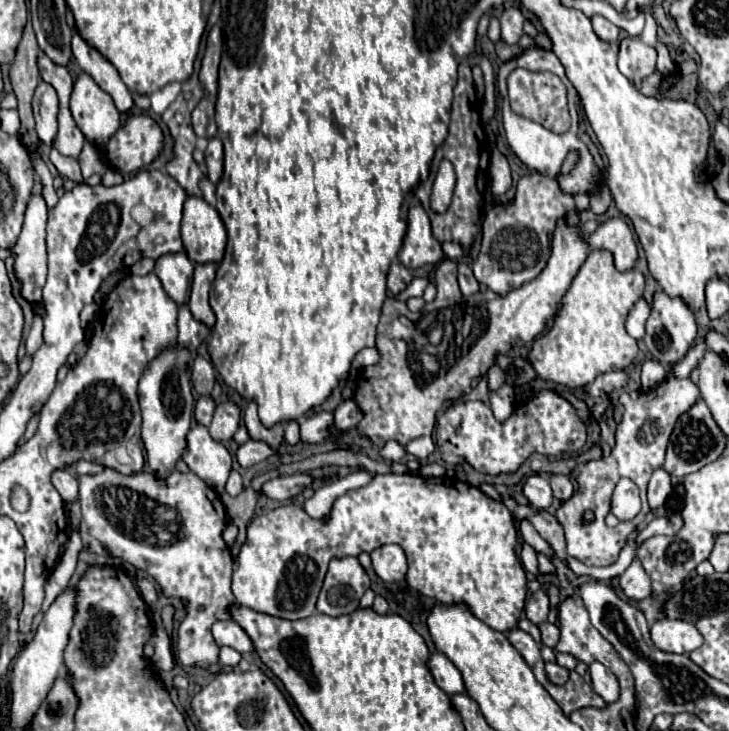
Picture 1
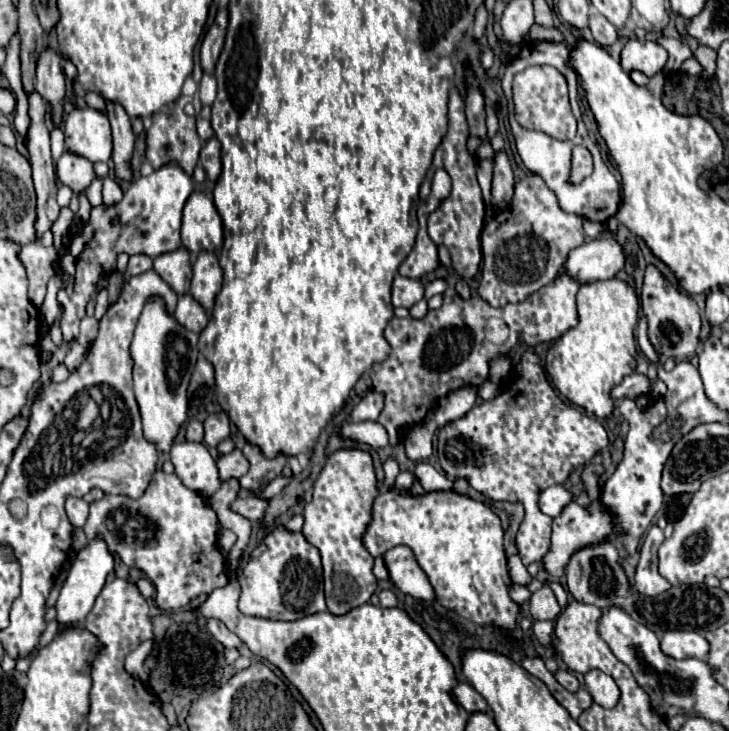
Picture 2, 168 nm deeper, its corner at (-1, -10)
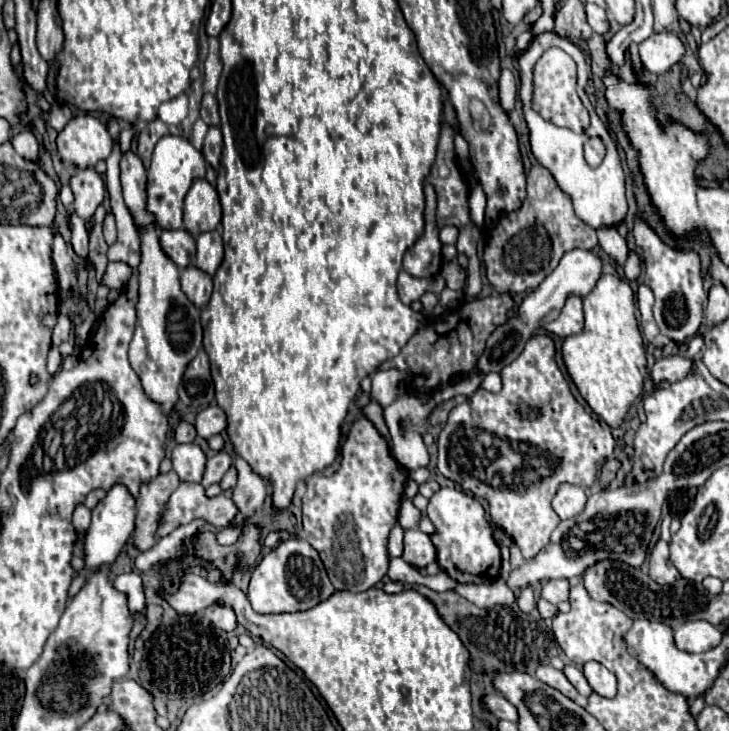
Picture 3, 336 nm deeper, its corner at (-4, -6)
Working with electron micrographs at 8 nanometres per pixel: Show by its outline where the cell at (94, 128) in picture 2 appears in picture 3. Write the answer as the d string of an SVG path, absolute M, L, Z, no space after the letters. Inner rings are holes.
M75 116L57 136L57 150L65 164L91 168L111 154L113 140L105 124L91 116Z

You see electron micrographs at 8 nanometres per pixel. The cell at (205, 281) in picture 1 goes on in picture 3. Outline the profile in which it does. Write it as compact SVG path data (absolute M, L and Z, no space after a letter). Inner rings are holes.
M221 230L203 232L196 238L195 266L213 276L223 262L223 240Z

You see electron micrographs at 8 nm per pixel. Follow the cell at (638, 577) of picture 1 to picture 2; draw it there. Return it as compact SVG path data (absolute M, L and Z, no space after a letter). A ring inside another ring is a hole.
M650 526L636 568L636 590L646 596L656 596L670 588L668 580L664 580L658 572L658 548L662 542L664 542L664 532L658 526Z

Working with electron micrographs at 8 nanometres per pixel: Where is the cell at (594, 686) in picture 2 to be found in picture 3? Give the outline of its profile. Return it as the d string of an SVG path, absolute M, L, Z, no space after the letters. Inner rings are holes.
M587 662L583 666L583 674L585 674L589 686L593 688L593 692L597 692L599 696L605 696L605 698L613 698L615 696L615 692L617 692L615 674L611 670L607 670L603 664Z

